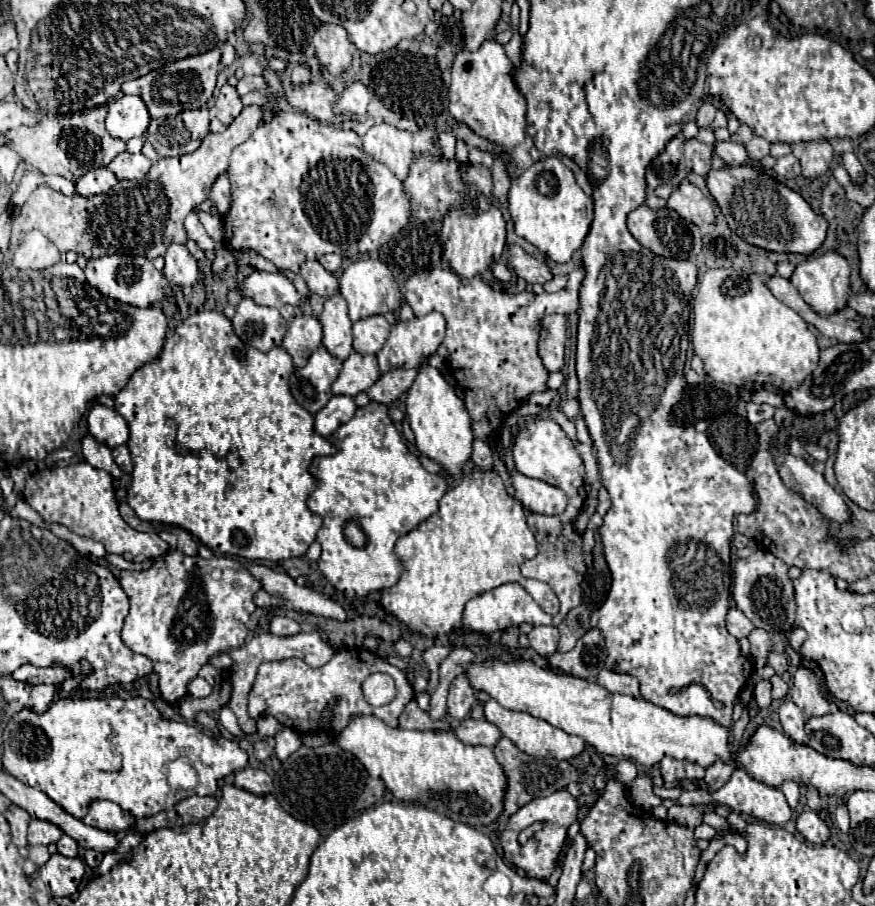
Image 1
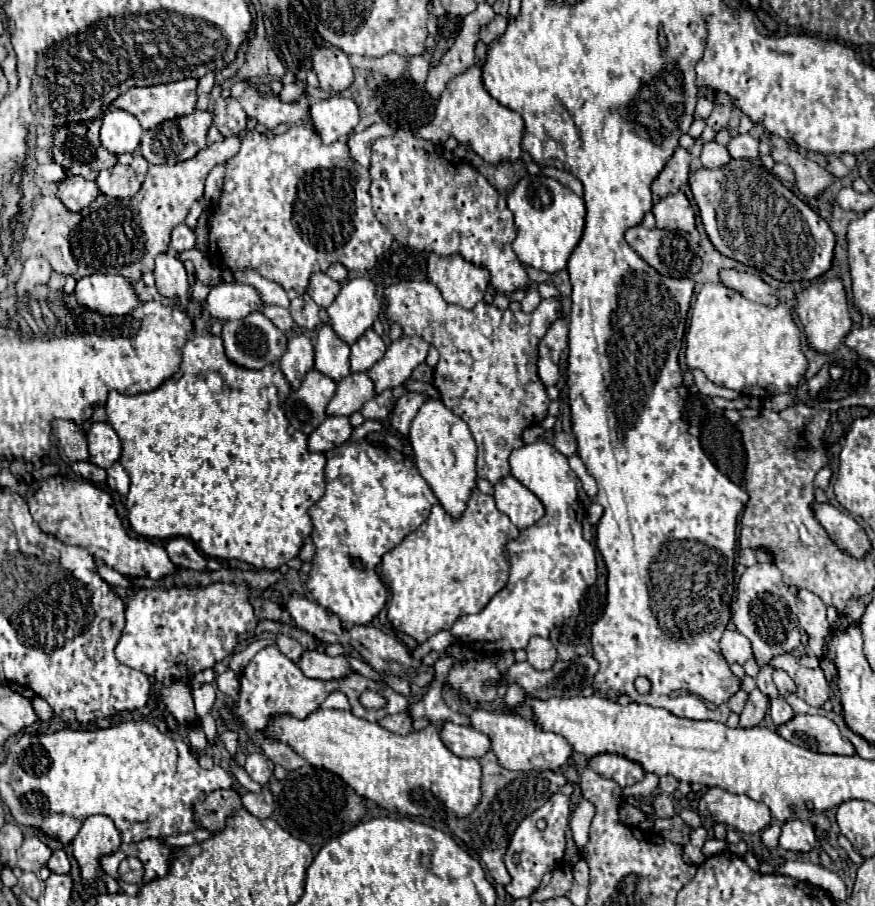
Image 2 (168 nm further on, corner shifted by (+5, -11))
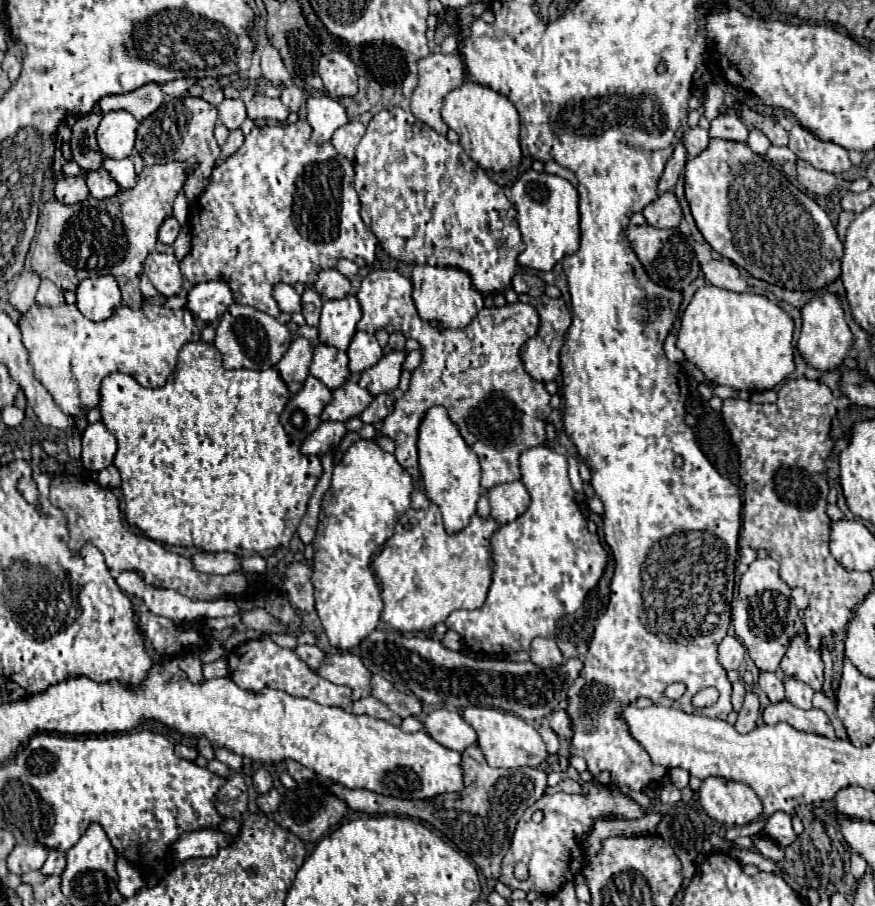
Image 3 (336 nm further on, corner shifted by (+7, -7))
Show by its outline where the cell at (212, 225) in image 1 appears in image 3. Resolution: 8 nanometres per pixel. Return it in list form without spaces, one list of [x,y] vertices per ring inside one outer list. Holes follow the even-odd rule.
[[[180,96],[164,100],[162,106],[156,112],[152,112],[146,120],[142,120],[136,130],[136,150],[146,166],[156,164],[154,158],[160,158],[158,162],[162,160],[188,162],[190,170],[186,176],[184,192],[190,204],[195,203],[196,198],[206,188],[208,172],[210,168],[214,168],[214,162],[220,156],[220,146],[216,144],[214,138],[216,120],[218,120],[218,110],[212,104],[194,96]]]

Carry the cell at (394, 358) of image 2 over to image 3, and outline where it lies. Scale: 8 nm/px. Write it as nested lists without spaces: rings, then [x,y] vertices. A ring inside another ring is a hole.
[[[394,350],[388,352],[376,366],[362,372],[360,386],[366,388],[372,396],[394,392],[398,388],[404,358],[406,358],[404,352],[394,352]]]

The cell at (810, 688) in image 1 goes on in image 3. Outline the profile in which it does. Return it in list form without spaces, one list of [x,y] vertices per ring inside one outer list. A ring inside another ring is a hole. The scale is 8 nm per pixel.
[[[798,632],[784,658],[782,658],[782,674],[784,676],[794,676],[796,680],[808,684],[814,690],[822,690],[824,682],[824,662],[820,656],[820,648],[810,648],[806,642],[806,632]]]

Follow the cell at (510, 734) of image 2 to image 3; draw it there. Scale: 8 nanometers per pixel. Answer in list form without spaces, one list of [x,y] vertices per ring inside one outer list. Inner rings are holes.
[[[470,706],[464,710],[462,718],[474,728],[474,732],[478,736],[476,744],[480,746],[480,750],[482,750],[482,754],[490,766],[498,766],[498,768],[540,766],[548,758],[546,744],[544,744],[542,736],[538,734],[538,730],[516,714],[496,710],[496,708]]]

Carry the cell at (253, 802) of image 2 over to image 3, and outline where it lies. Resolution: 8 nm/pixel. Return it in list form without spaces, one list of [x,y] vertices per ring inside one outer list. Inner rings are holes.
[[[272,788],[268,794],[258,796],[258,808],[260,808],[264,814],[272,814],[272,812],[276,812],[276,810],[278,810],[280,800],[282,800],[282,798],[280,798],[278,790],[276,790],[276,788]]]

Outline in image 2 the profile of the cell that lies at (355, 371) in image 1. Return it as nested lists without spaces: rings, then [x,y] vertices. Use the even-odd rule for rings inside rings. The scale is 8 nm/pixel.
[[[352,372],[350,376],[340,380],[336,394],[326,408],[326,414],[350,416],[352,412],[358,412],[364,402],[372,400],[372,396],[376,396],[376,392],[370,376],[366,372]]]

